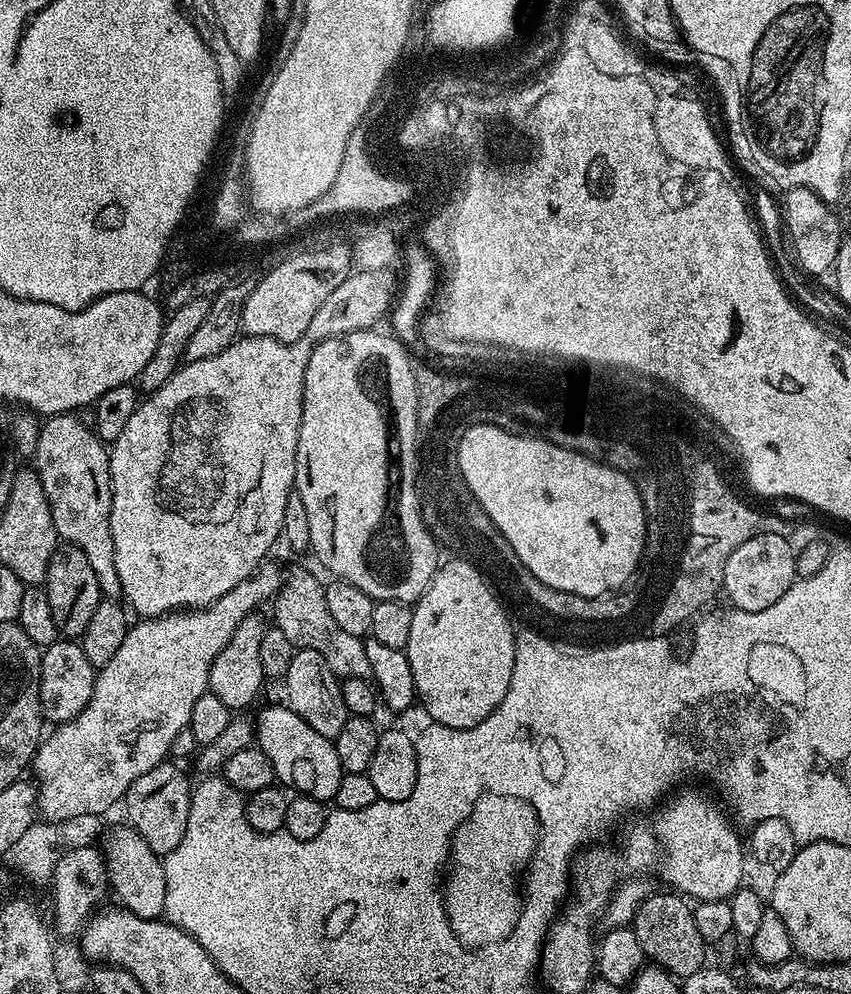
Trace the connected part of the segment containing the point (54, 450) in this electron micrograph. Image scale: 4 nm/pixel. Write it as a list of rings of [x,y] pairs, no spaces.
[[[76,414],[47,417],[40,425],[34,470],[40,475],[42,490],[50,502],[57,537],[76,544],[90,558],[101,593],[108,598],[121,595],[120,579],[114,562],[114,538],[110,534],[112,479],[105,441],[79,420]]]

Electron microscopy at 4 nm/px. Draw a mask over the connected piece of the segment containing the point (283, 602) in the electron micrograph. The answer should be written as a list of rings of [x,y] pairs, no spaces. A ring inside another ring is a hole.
[[[292,568],[283,577],[280,590],[271,601],[272,616],[275,627],[286,634],[286,638],[292,643],[292,647],[309,648],[318,650],[322,658],[326,658],[326,666],[337,678],[362,678],[371,677],[370,662],[366,659],[364,640],[354,634],[346,634],[346,630],[334,623],[330,615],[330,609],[326,606],[326,594],[324,584],[312,572],[304,568]]]

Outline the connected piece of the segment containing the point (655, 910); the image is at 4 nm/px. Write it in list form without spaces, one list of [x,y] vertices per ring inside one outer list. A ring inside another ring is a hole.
[[[663,891],[656,892],[653,896],[652,893],[645,895],[636,905],[636,917],[630,927],[637,935],[645,957],[655,967],[665,968],[674,978],[683,978],[705,967],[706,941],[702,938],[702,934],[698,934],[698,922],[694,922],[689,901],[675,891]]]

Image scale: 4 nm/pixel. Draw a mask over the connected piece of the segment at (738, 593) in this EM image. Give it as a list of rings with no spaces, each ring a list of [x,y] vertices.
[[[758,533],[730,554],[722,592],[732,599],[733,609],[741,612],[766,610],[766,606],[774,606],[774,602],[778,602],[778,598],[796,583],[796,552],[790,541],[788,536],[778,533]]]

